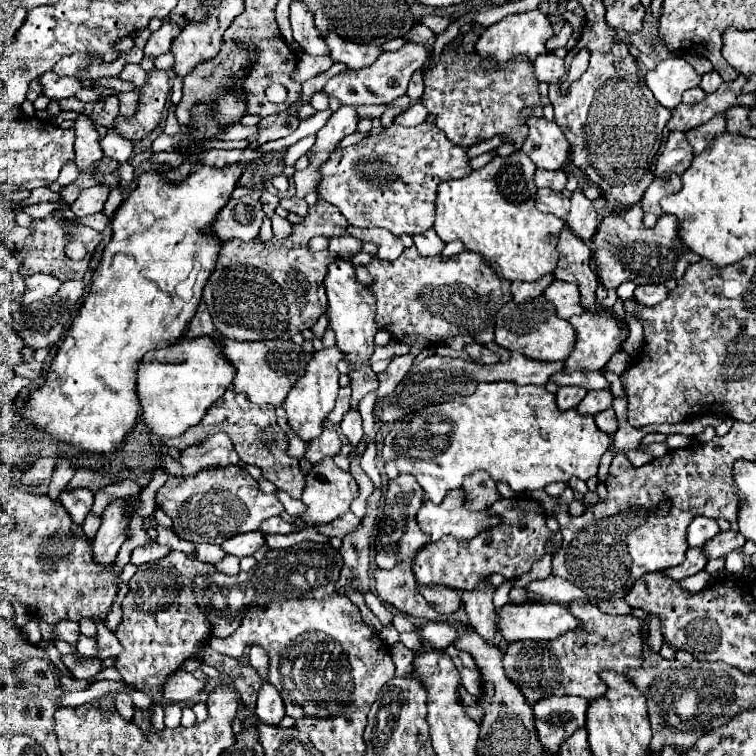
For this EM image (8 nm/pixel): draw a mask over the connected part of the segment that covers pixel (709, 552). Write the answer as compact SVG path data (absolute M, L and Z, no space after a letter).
M723 531L723 533L717 533L705 547L703 547L703 553L707 555L707 559L717 559L717 557L723 557L731 551L739 551L741 547L745 545L745 537L737 531Z

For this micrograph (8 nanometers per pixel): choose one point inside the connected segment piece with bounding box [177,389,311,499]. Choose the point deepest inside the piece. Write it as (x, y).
(259, 441)

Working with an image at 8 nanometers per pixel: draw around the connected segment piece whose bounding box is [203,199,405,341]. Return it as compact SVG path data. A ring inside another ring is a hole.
M319 199L317 205L309 207L309 215L305 217L303 223L293 225L293 235L285 241L281 239L271 239L267 243L261 243L259 239L243 243L239 239L227 241L221 247L221 255L217 261L217 267L213 275L209 277L205 289L203 289L203 301L209 307L209 313L213 317L215 329L221 337L237 339L237 341L263 341L263 339L291 339L295 333L301 333L305 329L311 329L317 319L327 311L327 295L323 287L323 279L327 275L329 263L333 259L339 259L337 253L331 253L329 249L325 251L309 251L309 239L316 236L353 236L361 241L369 239L363 243L365 253L377 255L377 245L379 245L379 259L397 259L403 253L403 243L399 237L391 235L391 231L383 228L360 229L349 225L345 217L331 203L325 203L325 199Z

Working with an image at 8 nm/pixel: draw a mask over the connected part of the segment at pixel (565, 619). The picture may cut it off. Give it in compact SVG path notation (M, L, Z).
M509 603L499 615L499 629L507 643L521 639L551 641L561 637L561 633L567 633L577 627L581 627L581 621L569 613L567 605L561 603Z

